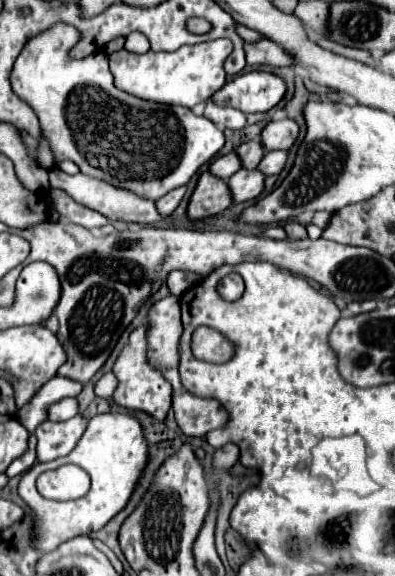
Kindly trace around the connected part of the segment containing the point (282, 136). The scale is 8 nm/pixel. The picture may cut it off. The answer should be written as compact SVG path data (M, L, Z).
M283 119L283 121L271 121L265 125L261 133L261 143L267 151L273 149L291 149L293 143L299 137L299 125L293 119Z

